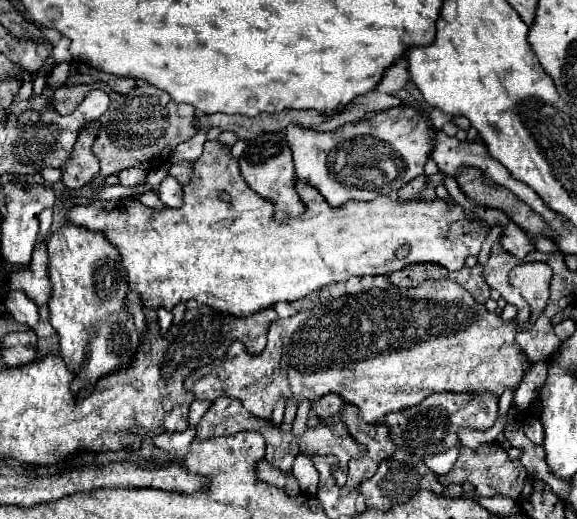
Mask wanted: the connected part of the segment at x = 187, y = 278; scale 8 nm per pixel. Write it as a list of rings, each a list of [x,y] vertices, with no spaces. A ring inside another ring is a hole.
[[[207,140],[205,146],[203,146],[203,154],[199,156],[199,160],[195,162],[197,164],[197,182],[191,182],[187,184],[183,190],[185,190],[185,196],[183,196],[183,208],[181,210],[171,210],[171,208],[163,208],[163,210],[155,210],[155,208],[149,208],[149,206],[143,206],[137,198],[127,198],[123,200],[119,206],[105,206],[105,204],[99,204],[99,202],[93,202],[89,206],[73,206],[71,210],[67,210],[67,222],[69,224],[75,224],[75,226],[85,226],[89,230],[95,230],[95,232],[101,232],[105,234],[107,240],[111,240],[111,244],[117,248],[119,256],[121,256],[121,266],[127,274],[127,284],[133,292],[137,292],[137,296],[141,298],[141,304],[143,308],[147,310],[159,310],[159,308],[165,308],[165,310],[173,310],[179,302],[189,302],[189,300],[197,300],[201,304],[207,304],[219,312],[225,312],[225,314],[231,314],[231,316],[239,316],[239,318],[245,318],[245,316],[251,316],[253,312],[257,310],[263,310],[263,308],[269,308],[271,304],[277,304],[277,302],[293,302],[293,300],[299,300],[299,298],[305,298],[307,294],[311,294],[313,290],[321,288],[321,286],[327,286],[331,282],[345,282],[349,276],[377,276],[377,274],[391,274],[391,272],[397,272],[401,268],[405,268],[407,264],[413,264],[413,262],[437,262],[441,266],[445,266],[447,270],[459,270],[463,264],[465,264],[465,258],[469,254],[477,254],[481,250],[481,244],[487,236],[487,228],[477,222],[477,220],[469,220],[465,216],[465,212],[461,210],[461,206],[453,204],[453,206],[447,206],[443,200],[433,200],[433,202],[425,202],[425,200],[419,200],[419,202],[397,202],[397,200],[391,200],[389,196],[377,196],[375,200],[371,202],[357,202],[357,200],[349,200],[345,202],[343,206],[339,208],[333,208],[325,202],[325,198],[315,190],[311,188],[309,184],[303,184],[303,182],[297,182],[297,190],[299,190],[299,196],[301,200],[305,202],[307,210],[301,218],[295,218],[295,220],[289,220],[285,224],[275,224],[271,220],[273,216],[273,204],[265,202],[261,196],[257,196],[249,186],[247,182],[243,180],[241,176],[241,170],[239,170],[239,164],[237,160],[231,156],[231,150],[227,146],[223,146],[219,140]],[[225,190],[229,194],[229,202],[221,202],[219,200],[219,192]]]

